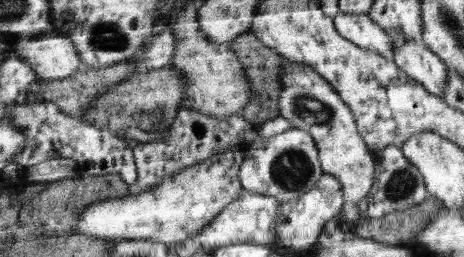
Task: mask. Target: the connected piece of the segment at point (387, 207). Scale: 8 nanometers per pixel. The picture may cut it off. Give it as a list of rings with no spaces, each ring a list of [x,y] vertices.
[[[398,145],[387,146],[375,155],[377,176],[373,189],[367,196],[368,215],[382,218],[394,211],[404,211],[422,204],[429,196],[424,175],[410,162]]]

